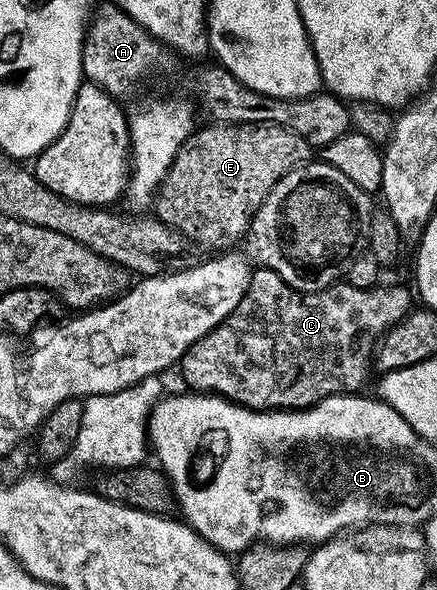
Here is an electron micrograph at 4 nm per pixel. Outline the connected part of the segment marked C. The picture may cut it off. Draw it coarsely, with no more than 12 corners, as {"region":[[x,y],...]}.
{"region":[[256,269],[183,353],[249,410],[358,395],[412,309],[395,287],[302,294]]}

